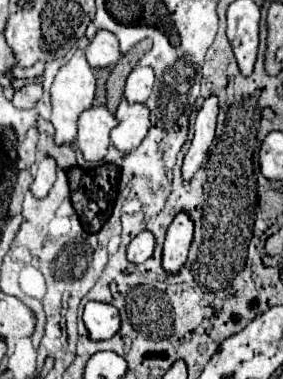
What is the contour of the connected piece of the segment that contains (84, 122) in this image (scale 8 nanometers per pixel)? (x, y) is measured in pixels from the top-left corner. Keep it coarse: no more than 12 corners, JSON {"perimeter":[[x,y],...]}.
{"perimeter":[[105,105],[79,115],[77,147],[97,163],[111,147],[117,119]]}

